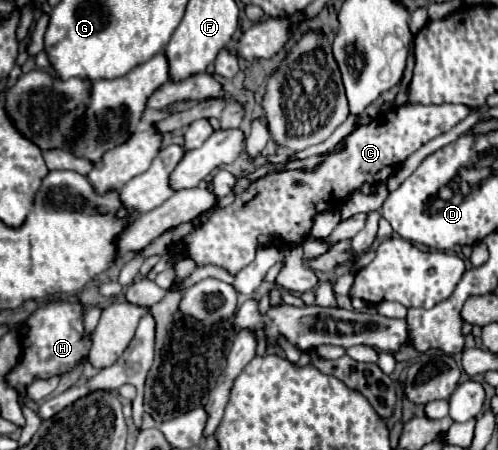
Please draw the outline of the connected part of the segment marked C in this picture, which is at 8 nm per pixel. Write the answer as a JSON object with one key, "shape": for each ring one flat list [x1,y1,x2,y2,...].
{"shape":[[441,104,441,106,397,106,387,114,379,114,369,124,359,124,349,136,343,138,339,150,325,154,325,158,313,168,279,170,255,180,249,190,241,192,231,206,217,210,209,220,193,228,175,246,175,260,191,258,195,264,219,266,235,276,251,260,259,248,259,236,273,236,279,246,301,246,317,216,321,212,339,210,341,204,363,184,385,182,415,150,425,142,449,132,455,124,469,116,469,108,463,104]]}

